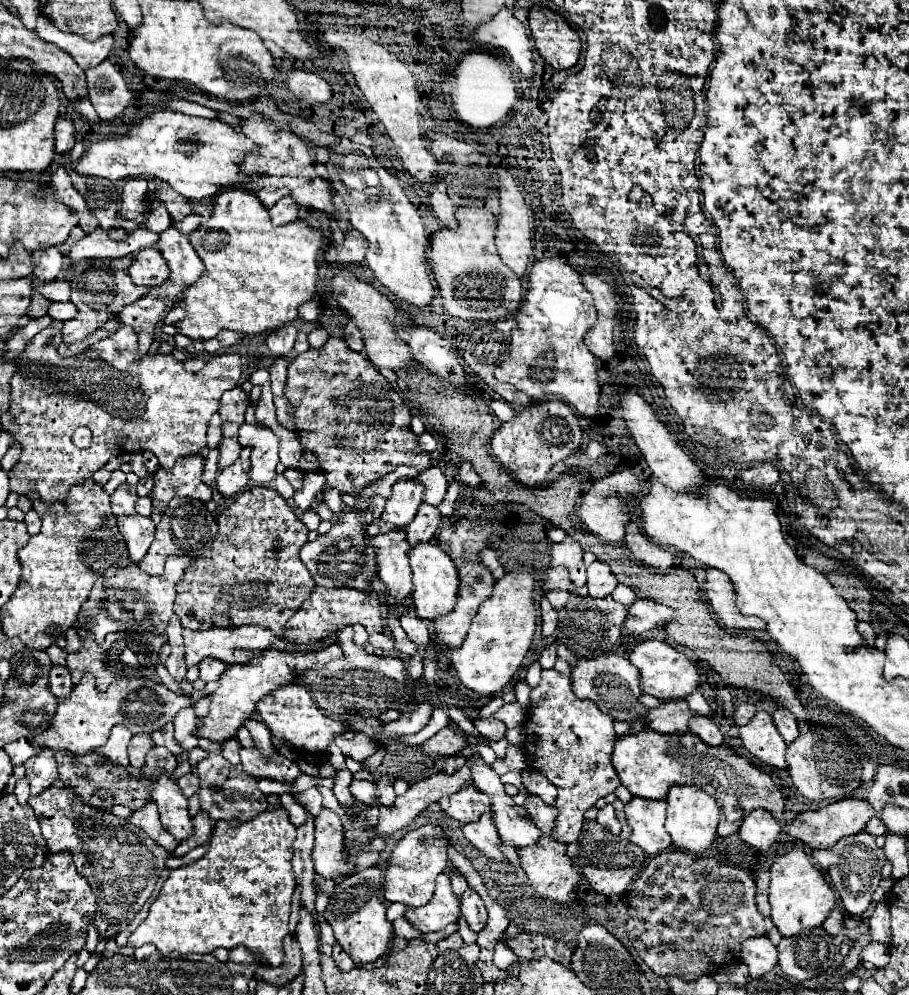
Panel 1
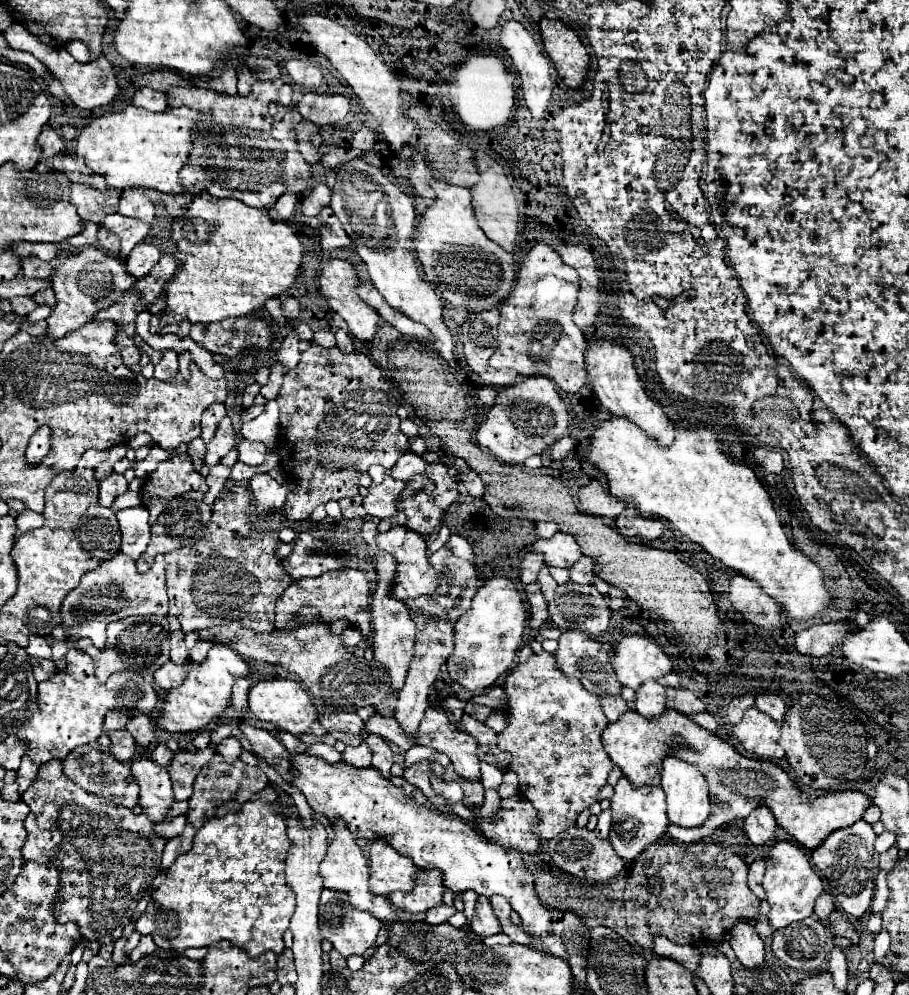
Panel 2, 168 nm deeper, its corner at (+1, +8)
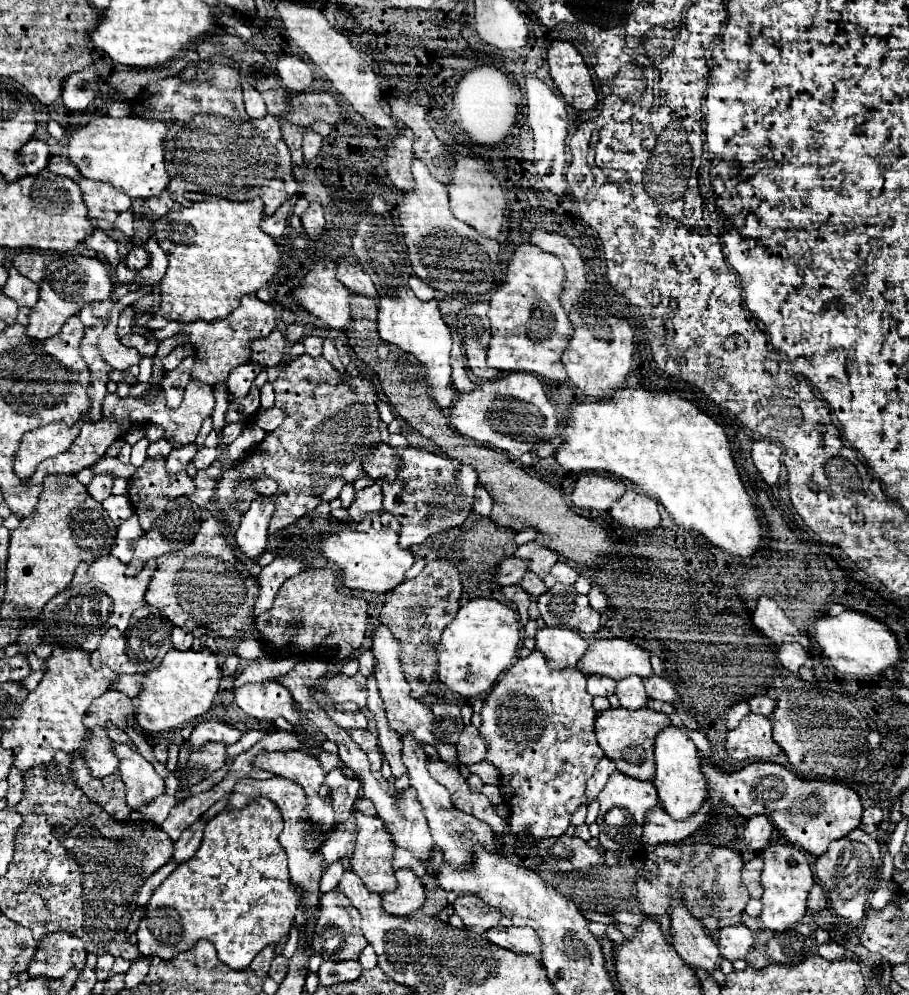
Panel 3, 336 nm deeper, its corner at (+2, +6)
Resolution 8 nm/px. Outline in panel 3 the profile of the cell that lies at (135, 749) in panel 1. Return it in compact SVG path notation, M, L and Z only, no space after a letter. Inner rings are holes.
M96 726L90 730L90 736L86 738L86 744L82 748L82 758L86 760L86 766L90 768L92 776L110 776L118 768L118 758L112 750L112 740L106 736L104 728Z

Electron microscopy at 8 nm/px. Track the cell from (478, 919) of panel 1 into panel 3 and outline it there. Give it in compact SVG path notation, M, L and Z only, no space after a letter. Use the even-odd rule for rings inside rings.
M492 928L486 932L486 938L496 944L502 946L506 950L512 950L516 954L528 954L528 956L536 956L538 964L542 966L542 948L540 948L540 940L536 936L536 932L532 928Z

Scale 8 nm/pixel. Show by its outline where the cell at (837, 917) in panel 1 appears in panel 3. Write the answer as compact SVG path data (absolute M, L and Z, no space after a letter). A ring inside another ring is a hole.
M816 882L812 888L810 888L810 894L808 894L808 908L812 912L820 912L828 906L828 900L826 900L826 894L822 890L822 886Z

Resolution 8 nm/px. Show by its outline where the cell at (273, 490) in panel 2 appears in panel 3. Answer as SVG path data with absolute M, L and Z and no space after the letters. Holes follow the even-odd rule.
M258 496L250 510L242 516L240 528L236 532L236 548L248 558L256 560L260 554L266 550L266 540L268 540L268 522L274 512L274 502L264 504L262 496Z

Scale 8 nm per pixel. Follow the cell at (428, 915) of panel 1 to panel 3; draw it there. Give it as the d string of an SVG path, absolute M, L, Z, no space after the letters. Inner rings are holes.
M400 868L394 872L394 876L396 876L396 890L380 894L384 910L388 914L406 916L412 910L422 908L426 902L422 880L410 868Z

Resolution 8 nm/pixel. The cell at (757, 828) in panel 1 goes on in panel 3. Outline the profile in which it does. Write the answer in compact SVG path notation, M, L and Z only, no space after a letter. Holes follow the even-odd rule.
M752 816L746 820L746 826L744 826L746 846L760 852L768 844L770 836L772 836L772 824L766 816Z

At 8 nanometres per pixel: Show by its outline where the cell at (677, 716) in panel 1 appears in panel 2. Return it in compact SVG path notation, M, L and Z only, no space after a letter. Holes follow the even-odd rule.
M647 680L639 690L635 698L637 712L645 718L659 718L667 710L667 686L655 680Z

